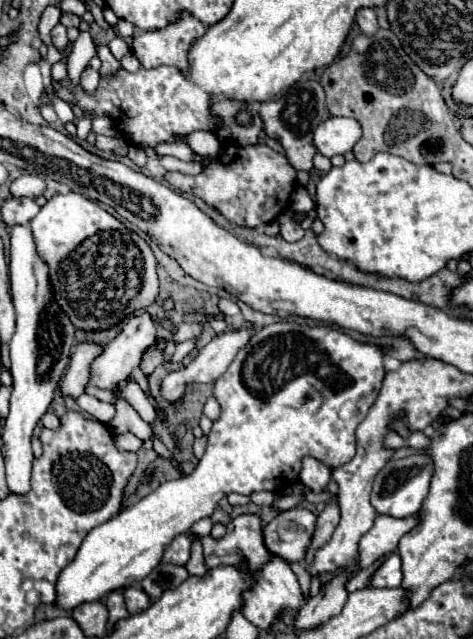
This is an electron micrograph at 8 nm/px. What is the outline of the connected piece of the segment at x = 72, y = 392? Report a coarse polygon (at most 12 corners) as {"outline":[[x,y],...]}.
{"outline":[[79,343],[59,385],[61,397],[77,399],[89,383],[89,365],[103,345]]}

